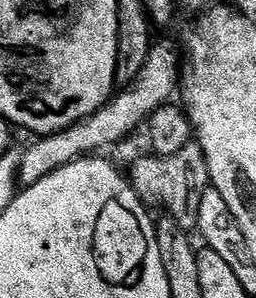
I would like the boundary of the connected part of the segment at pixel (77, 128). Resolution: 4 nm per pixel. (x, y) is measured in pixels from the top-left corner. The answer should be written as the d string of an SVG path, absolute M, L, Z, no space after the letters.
M154 42L142 72L139 73L132 86L120 90L95 114L89 115L83 121L77 122L57 134L42 136L34 140L35 143L26 152L22 152L18 167L18 182L24 188L30 187L43 177L59 170L63 165L123 140L140 124L142 126L150 115L153 115L155 109L166 106L172 100L170 99L172 95L174 98L178 91L179 59L177 63L177 51L169 43Z

